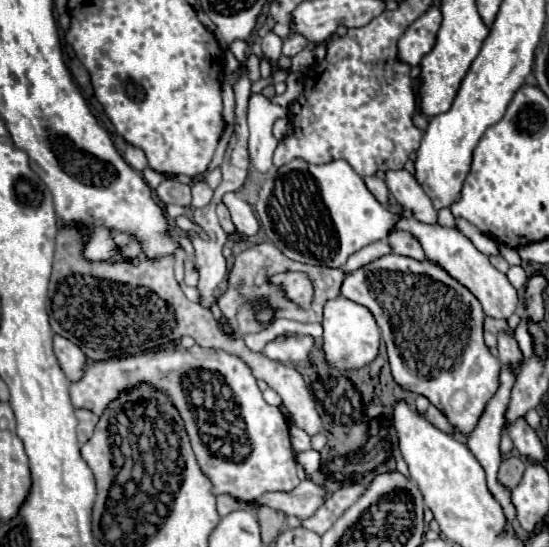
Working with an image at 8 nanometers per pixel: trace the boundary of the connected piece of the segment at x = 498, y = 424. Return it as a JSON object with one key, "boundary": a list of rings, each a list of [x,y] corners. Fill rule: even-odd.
{"boundary":[[[503,367],[499,379],[501,379],[501,387],[499,387],[499,391],[493,395],[493,399],[487,403],[487,407],[485,407],[485,411],[483,411],[483,415],[481,415],[481,419],[479,419],[479,423],[477,423],[477,427],[475,427],[475,431],[467,437],[467,447],[471,449],[471,453],[477,457],[477,461],[479,461],[481,467],[485,469],[487,487],[489,487],[489,491],[493,493],[493,497],[501,503],[501,507],[503,507],[503,511],[505,511],[505,515],[507,515],[507,519],[509,519],[509,523],[511,523],[511,521],[515,519],[515,507],[511,505],[511,493],[509,493],[503,485],[497,483],[497,469],[499,469],[499,463],[501,463],[499,439],[501,439],[501,433],[503,433],[503,429],[505,429],[505,409],[507,409],[507,399],[509,399],[509,395],[511,395],[511,383],[515,383],[515,375],[513,375],[511,371],[507,371],[507,367]]]}

